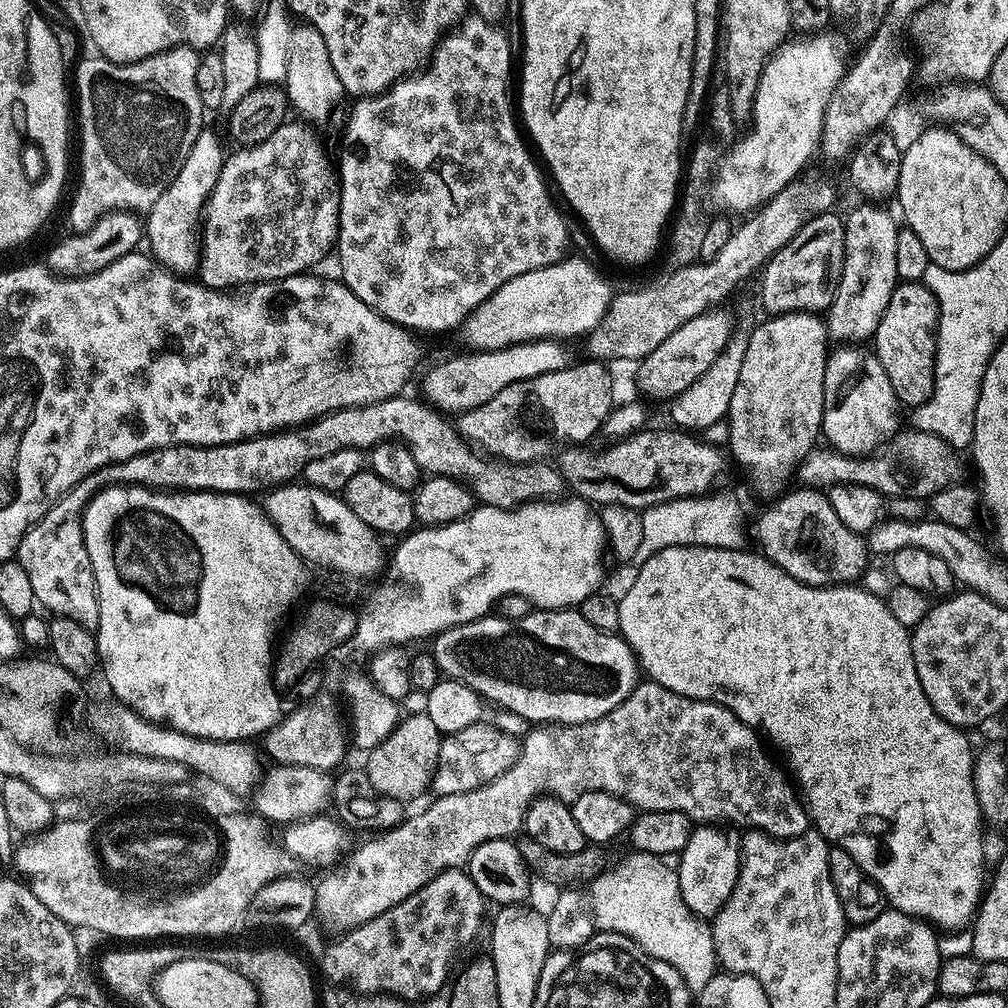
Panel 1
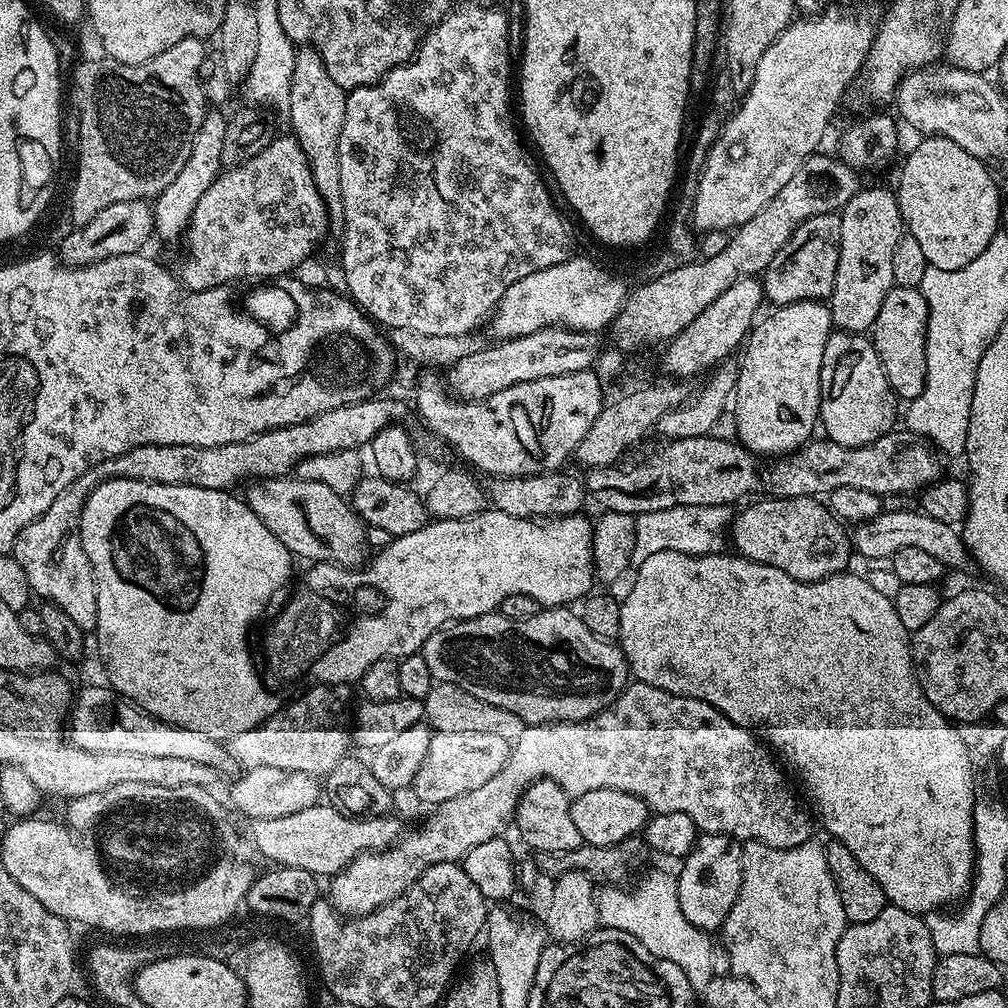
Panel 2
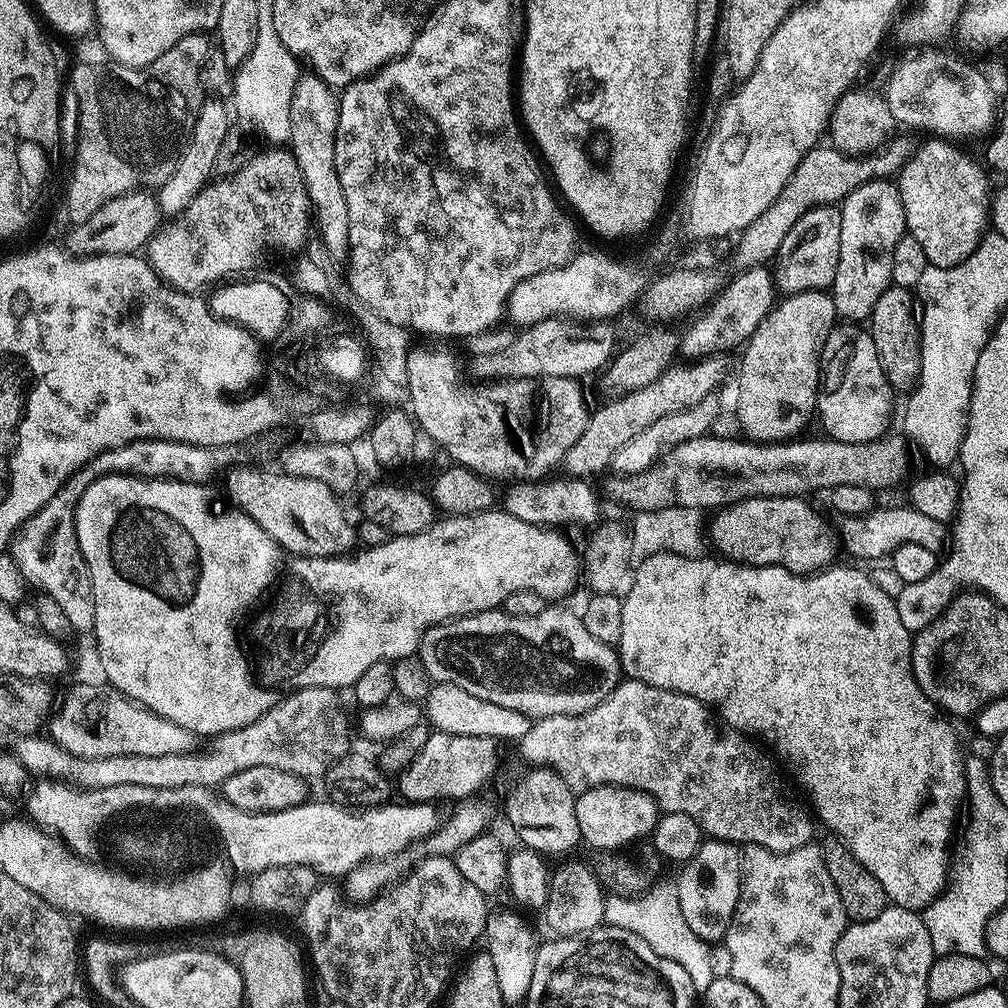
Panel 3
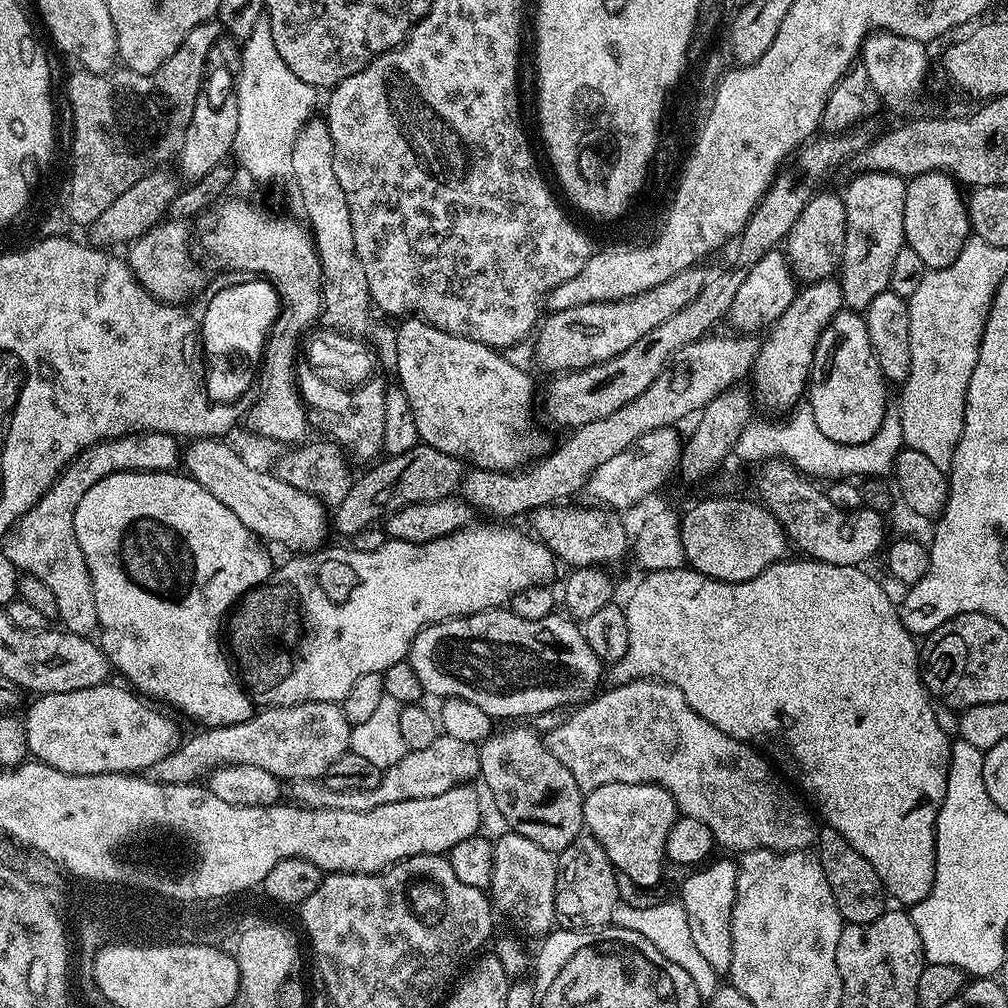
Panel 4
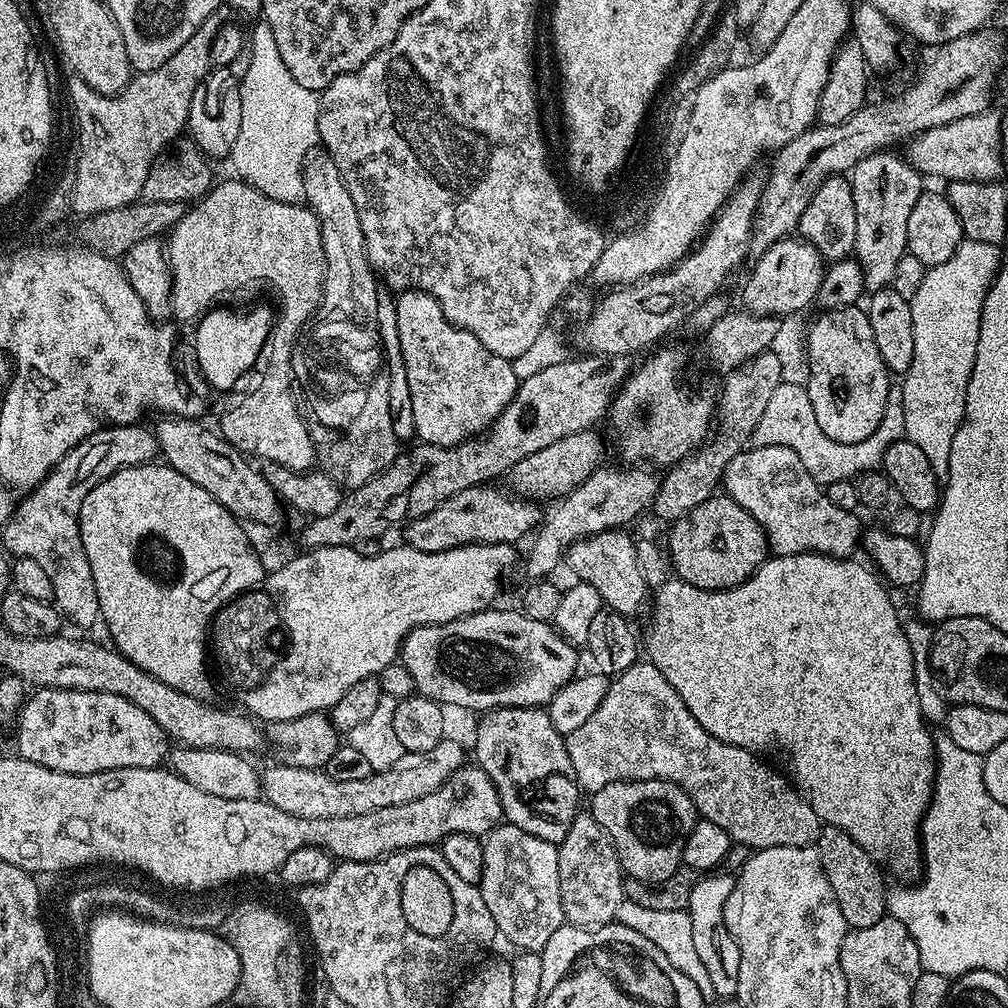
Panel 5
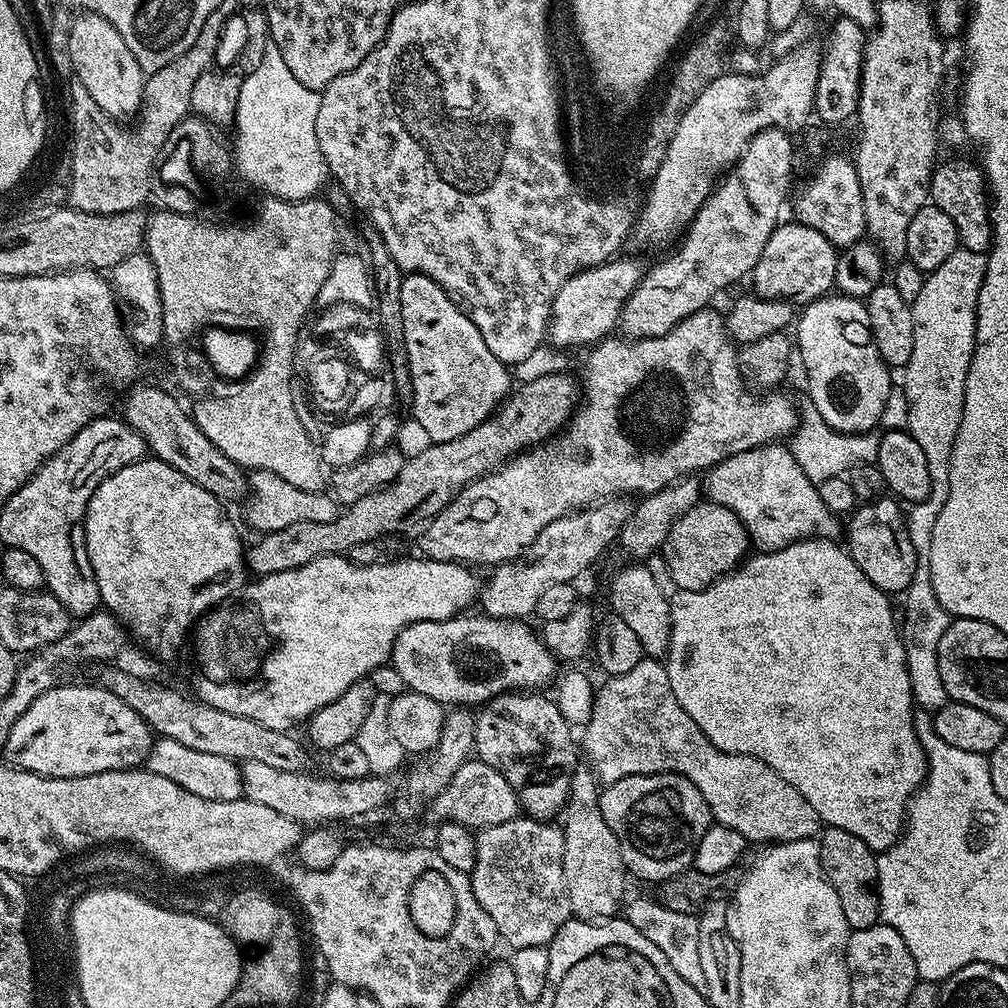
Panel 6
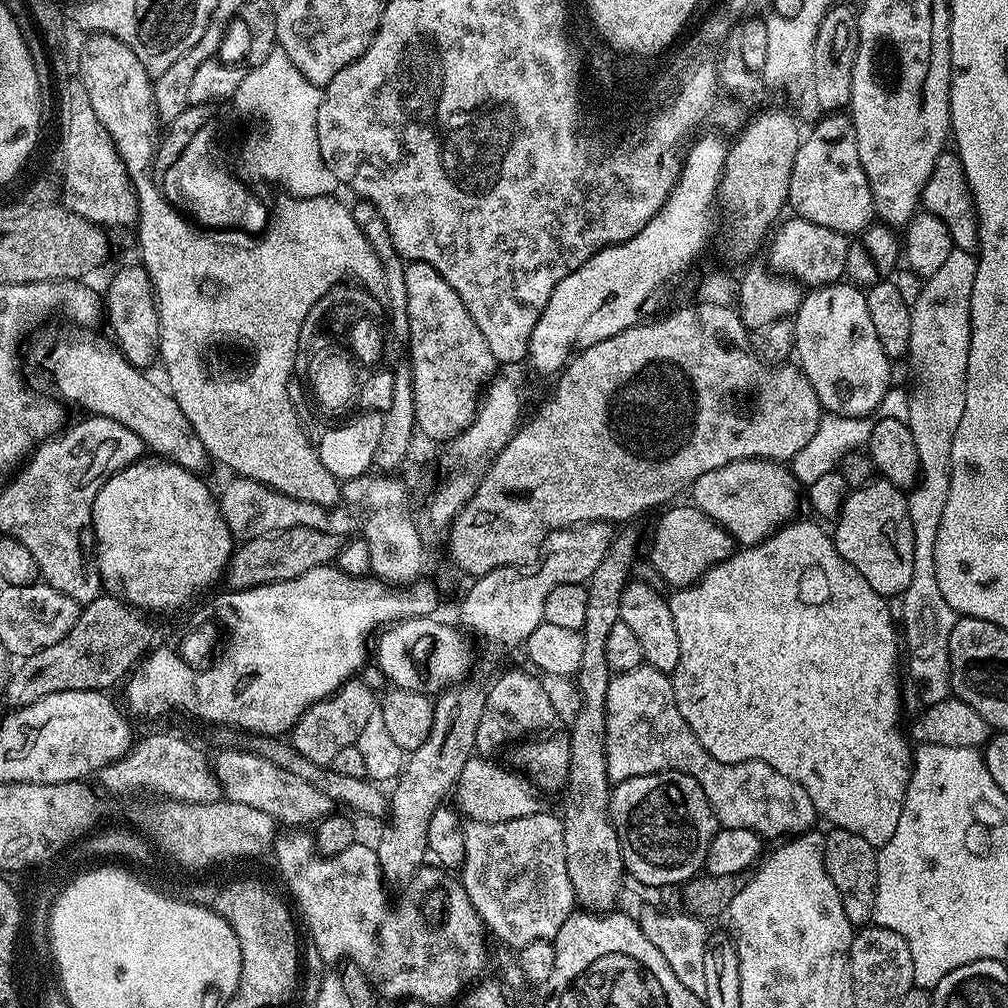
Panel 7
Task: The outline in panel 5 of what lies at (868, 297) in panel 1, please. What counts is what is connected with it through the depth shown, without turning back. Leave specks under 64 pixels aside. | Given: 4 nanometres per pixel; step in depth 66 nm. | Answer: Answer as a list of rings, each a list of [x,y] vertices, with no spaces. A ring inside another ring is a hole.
[[[892,150],[875,152],[872,156],[862,158],[853,166],[850,173],[852,193],[854,194],[854,214],[856,225],[854,226],[854,258],[860,263],[864,271],[864,286],[869,293],[877,292],[879,288],[889,287],[894,278],[894,269],[898,267],[898,258],[902,258],[908,252],[908,223],[910,222],[910,210],[914,202],[926,190],[925,177],[914,165],[908,163],[903,155],[895,156]]]

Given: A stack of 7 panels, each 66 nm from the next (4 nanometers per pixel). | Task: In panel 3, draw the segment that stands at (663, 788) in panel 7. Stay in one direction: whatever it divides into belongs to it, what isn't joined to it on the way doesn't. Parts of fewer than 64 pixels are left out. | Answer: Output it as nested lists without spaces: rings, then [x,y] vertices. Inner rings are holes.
[[[599,784],[597,788],[588,788],[576,797],[578,830],[580,839],[586,845],[600,852],[624,850],[627,844],[647,841],[656,829],[662,815],[662,809],[656,799],[637,788],[623,788],[617,784]]]

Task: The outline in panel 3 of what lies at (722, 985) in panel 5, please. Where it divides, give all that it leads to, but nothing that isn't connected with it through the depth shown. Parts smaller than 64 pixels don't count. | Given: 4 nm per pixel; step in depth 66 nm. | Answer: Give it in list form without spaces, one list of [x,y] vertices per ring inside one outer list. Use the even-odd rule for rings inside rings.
[[[711,838],[705,839],[695,858],[679,869],[680,877],[674,880],[678,906],[682,906],[682,918],[686,918],[686,926],[690,926],[690,930],[694,930],[698,938],[715,942],[727,937],[740,897],[741,871],[741,849],[725,840]]]

